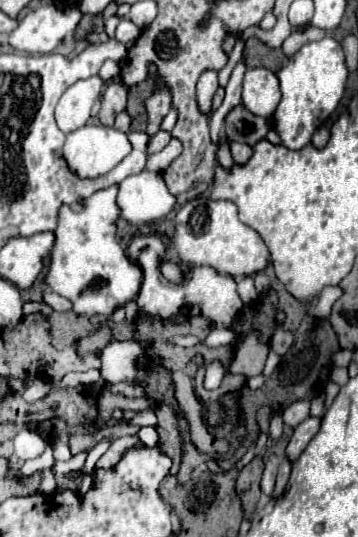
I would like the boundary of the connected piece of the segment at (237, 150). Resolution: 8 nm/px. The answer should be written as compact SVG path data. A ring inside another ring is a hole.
M233 142L231 144L231 154L233 154L233 160L237 164L245 164L251 156L251 148L247 144L239 144L239 142Z

